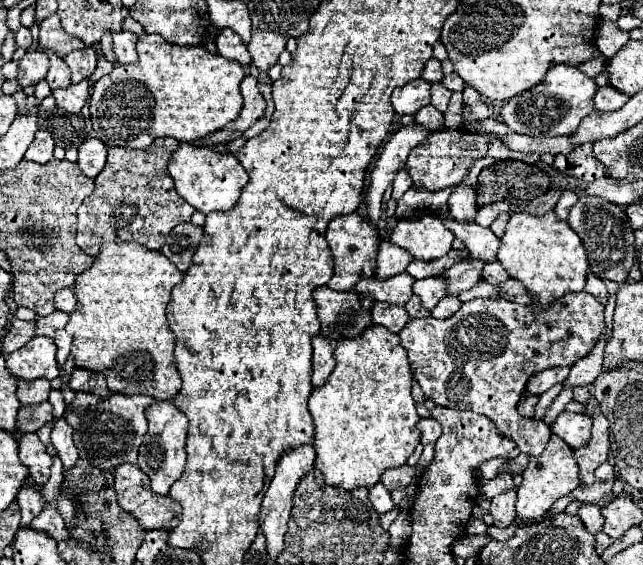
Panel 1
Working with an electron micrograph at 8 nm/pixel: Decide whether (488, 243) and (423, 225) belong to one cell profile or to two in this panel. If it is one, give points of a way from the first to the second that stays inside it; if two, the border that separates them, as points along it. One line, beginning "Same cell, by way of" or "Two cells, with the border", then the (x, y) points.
Two cells, with the border (445, 217), (447, 227), (455, 234), (456, 238)

